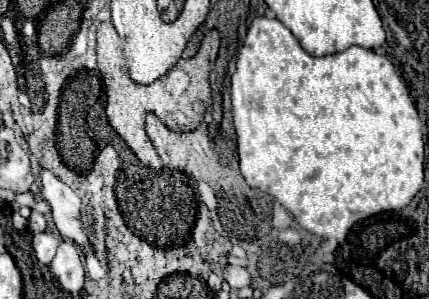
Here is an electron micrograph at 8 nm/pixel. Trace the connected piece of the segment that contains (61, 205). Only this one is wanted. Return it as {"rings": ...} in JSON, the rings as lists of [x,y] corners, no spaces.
{"rings":[[[41,168],[39,172],[39,180],[41,180],[41,194],[53,210],[53,222],[63,240],[73,240],[79,246],[85,246],[89,234],[79,220],[79,210],[81,210],[79,196],[53,172],[45,168]]]}

